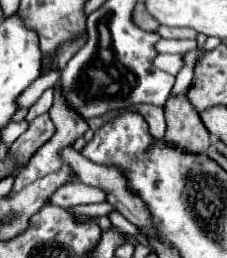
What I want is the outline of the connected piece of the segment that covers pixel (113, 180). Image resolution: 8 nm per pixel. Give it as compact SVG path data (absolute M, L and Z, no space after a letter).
M72 145L60 149L60 159L68 167L72 167L72 171L80 177L84 185L102 189L106 193L106 201L114 205L132 225L150 229L150 213L144 201L140 201L138 195L132 195L126 189L126 179L116 169L106 169L102 165L86 161L80 153L76 153Z

